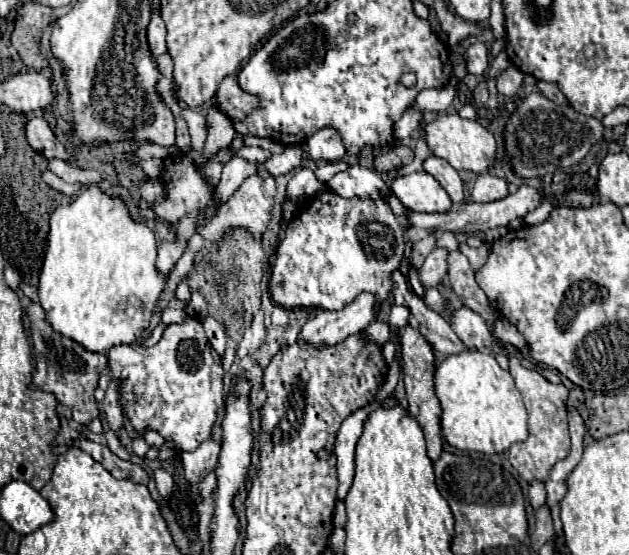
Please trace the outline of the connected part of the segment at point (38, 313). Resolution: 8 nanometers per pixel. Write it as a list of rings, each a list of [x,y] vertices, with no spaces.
[[[31,303],[29,309],[29,319],[31,319],[31,339],[35,347],[35,375],[33,375],[33,385],[49,391],[57,397],[57,401],[69,401],[69,407],[73,411],[73,419],[79,425],[89,427],[93,419],[99,417],[97,401],[93,397],[93,391],[97,387],[97,379],[101,371],[107,367],[107,355],[103,353],[91,353],[77,345],[75,341],[55,333],[51,325],[45,321],[45,313],[39,303]]]

